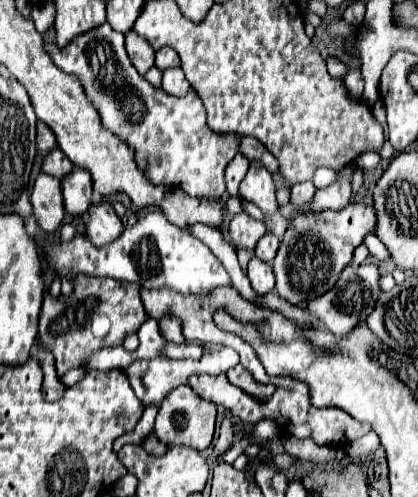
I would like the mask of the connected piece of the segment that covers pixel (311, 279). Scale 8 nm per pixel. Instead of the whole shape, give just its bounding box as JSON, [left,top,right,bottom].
[271,203,375,307]

